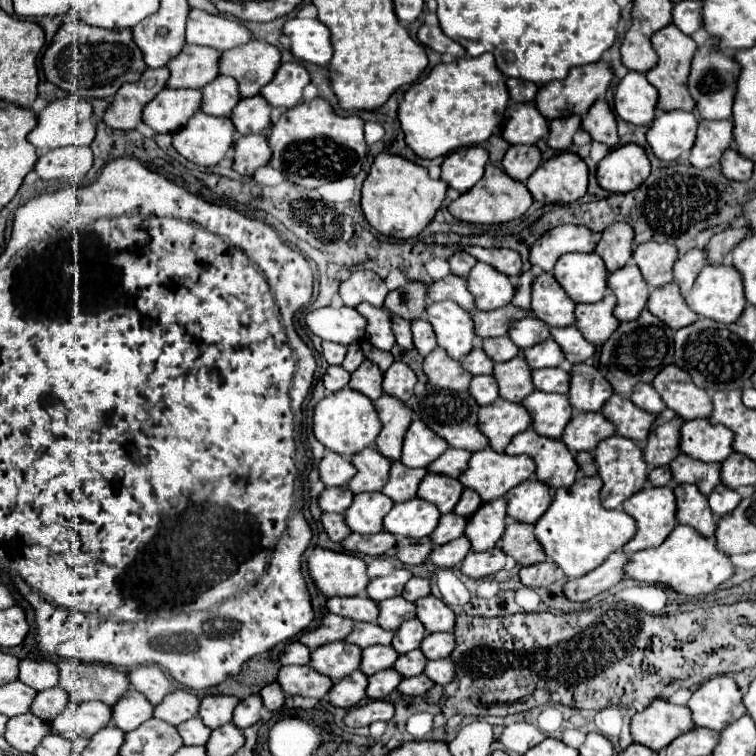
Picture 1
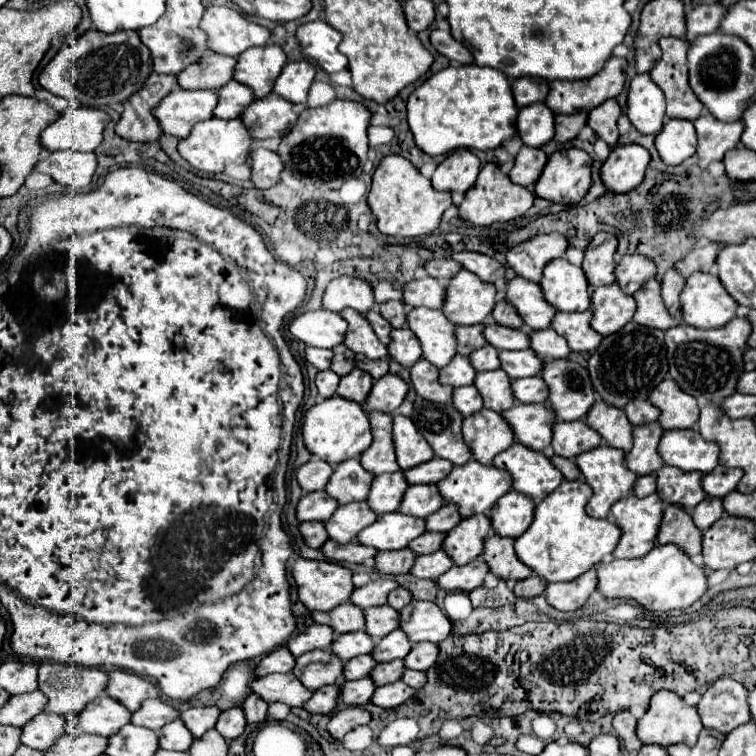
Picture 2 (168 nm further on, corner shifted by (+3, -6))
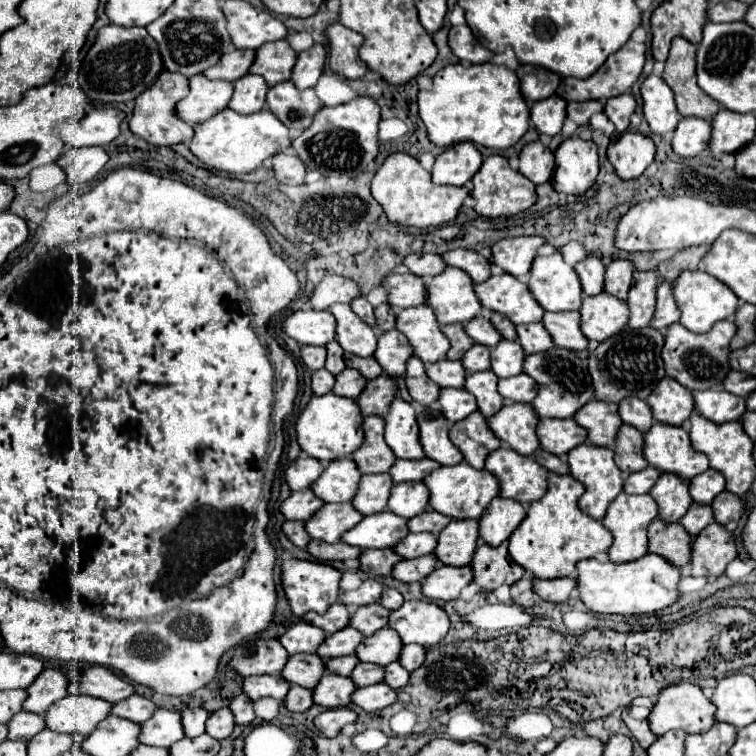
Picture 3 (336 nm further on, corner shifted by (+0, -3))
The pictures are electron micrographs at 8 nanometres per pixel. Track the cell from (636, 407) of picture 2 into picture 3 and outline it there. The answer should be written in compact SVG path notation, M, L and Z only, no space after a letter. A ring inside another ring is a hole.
M626 396L626 400L620 400L618 414L620 414L624 424L630 424L640 432L650 430L652 420L654 420L650 406L644 400L634 398L634 396Z

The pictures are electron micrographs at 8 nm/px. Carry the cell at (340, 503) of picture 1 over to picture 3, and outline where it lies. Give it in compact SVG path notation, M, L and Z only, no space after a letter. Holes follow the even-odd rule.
M312 490L292 492L290 498L286 498L280 504L280 512L286 520L308 520L324 502L312 494Z

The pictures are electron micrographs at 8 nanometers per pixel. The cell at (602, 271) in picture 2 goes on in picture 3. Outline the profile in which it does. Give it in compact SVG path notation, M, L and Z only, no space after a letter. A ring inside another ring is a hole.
M590 254L584 262L574 266L574 272L580 278L582 292L586 296L596 296L602 292L602 282L604 282L604 264L598 254Z

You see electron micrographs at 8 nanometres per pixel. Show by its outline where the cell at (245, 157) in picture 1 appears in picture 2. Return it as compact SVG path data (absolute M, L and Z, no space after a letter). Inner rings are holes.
M257 147L251 151L251 181L257 189L267 189L279 181L283 161L275 151Z

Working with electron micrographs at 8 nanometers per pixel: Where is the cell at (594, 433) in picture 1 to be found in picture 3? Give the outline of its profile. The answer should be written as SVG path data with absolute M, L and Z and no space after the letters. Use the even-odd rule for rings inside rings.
M540 418L536 432L540 448L556 456L566 456L574 446L586 442L586 430L582 430L572 418L570 420Z

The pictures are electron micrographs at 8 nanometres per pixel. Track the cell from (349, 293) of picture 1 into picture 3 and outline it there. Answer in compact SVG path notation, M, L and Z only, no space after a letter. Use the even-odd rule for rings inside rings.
M324 276L322 282L314 288L312 296L310 296L310 306L314 310L326 310L330 304L336 302L352 302L356 296L360 296L358 292L358 284L344 278L344 276Z

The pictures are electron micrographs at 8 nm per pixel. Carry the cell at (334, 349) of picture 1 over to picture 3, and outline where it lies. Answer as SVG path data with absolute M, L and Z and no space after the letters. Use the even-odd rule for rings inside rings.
M302 346L300 348L300 358L304 362L304 366L314 372L324 368L324 360L326 360L326 348L324 346Z

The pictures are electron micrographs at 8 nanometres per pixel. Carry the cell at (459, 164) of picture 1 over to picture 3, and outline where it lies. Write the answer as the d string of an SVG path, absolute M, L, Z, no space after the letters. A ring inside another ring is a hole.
M470 142L454 144L436 156L432 168L434 184L450 184L464 186L472 180L472 176L482 166L482 154Z

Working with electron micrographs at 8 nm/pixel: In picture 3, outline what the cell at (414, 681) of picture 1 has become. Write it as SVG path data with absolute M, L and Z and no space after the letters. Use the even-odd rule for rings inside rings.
M378 682L374 686L358 688L350 700L366 712L376 712L396 702L396 690L390 688L386 682Z

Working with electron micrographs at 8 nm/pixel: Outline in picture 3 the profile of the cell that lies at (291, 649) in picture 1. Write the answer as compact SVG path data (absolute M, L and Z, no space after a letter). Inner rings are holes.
M254 638L232 648L228 666L240 676L252 674L280 674L288 652L276 638Z

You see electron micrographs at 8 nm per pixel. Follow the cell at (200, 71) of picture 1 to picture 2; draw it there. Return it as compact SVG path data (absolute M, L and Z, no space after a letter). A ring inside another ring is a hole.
M207 53L199 63L191 63L177 75L181 89L219 89L233 79L233 67L237 59Z

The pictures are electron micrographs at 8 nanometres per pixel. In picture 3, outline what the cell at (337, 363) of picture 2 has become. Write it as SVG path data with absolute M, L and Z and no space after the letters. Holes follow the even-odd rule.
M332 340L330 344L326 344L326 350L328 350L328 356L326 356L326 370L332 372L334 376L340 374L346 366L344 366L344 350L340 348L340 344L336 344L336 340Z

